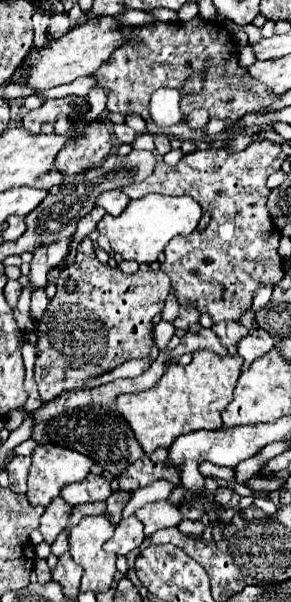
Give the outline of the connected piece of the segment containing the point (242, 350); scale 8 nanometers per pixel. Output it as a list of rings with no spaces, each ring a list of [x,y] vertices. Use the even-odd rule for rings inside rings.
[[[254,323],[254,331],[250,331],[236,347],[238,355],[244,359],[244,369],[248,369],[258,357],[266,355],[274,347],[274,339]]]

